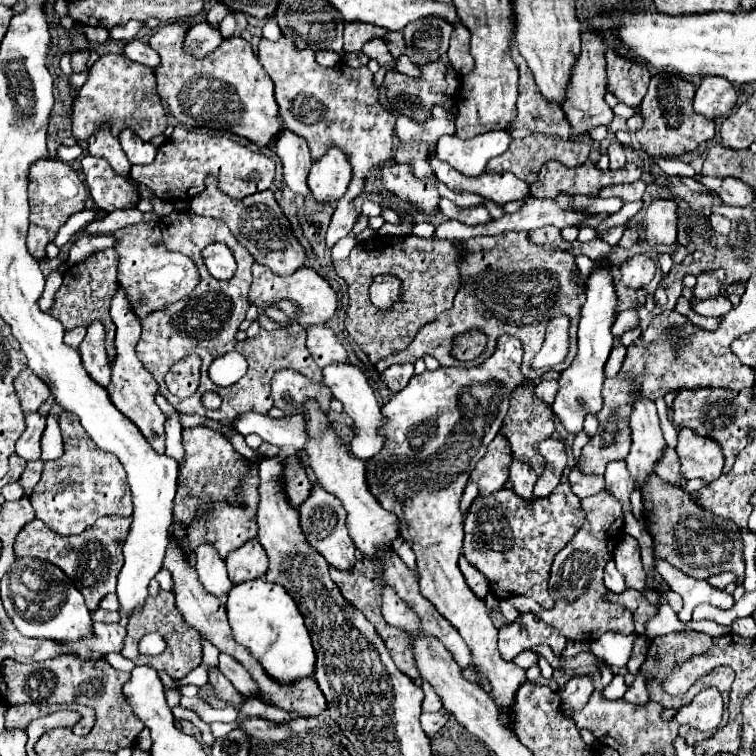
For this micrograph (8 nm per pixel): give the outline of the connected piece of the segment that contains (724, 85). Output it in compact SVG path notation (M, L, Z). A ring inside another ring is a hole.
M705 77L695 93L693 107L699 115L707 119L717 119L727 113L737 103L737 93L733 89L733 83L723 77Z

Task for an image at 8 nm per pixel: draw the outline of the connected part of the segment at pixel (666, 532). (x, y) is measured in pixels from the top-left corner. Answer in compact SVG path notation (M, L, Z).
M655 473L643 483L645 521L653 537L655 557L669 561L679 571L695 579L709 579L717 573L731 571L743 579L743 539L741 529L731 521L699 507L683 489L663 481Z

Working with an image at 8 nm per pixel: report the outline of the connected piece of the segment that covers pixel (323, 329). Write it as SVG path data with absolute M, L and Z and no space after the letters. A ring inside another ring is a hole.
M327 325L307 327L307 349L319 367L331 361L347 361L345 347Z

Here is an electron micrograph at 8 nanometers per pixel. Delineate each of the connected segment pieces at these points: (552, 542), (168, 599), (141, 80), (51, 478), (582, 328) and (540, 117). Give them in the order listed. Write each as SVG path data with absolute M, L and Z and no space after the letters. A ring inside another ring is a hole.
M563 479L549 497L535 499L531 505L515 497L515 491L503 487L487 497L475 497L471 503L465 515L463 555L487 577L489 589L497 599L527 595L543 609L551 609L555 603L547 593L547 583L553 557L567 545L569 537L581 529L583 521L581 499L571 491L567 479Z
M159 591L157 597L147 597L141 609L135 609L129 613L129 625L127 625L127 637L125 637L125 647L121 651L123 657L131 659L135 665L151 665L155 669L163 669L169 677L173 679L183 679L189 671L199 667L201 663L201 637L199 633L183 621L183 615L175 607L175 595ZM157 631L165 639L165 653L155 655L155 657L145 657L137 653L137 645L143 635Z
M113 53L101 55L93 63L87 83L77 91L77 99L73 101L73 109L71 109L73 135L85 143L91 137L91 133L97 129L97 125L101 125L103 121L111 123L115 135L119 135L119 129L129 127L143 141L149 141L151 137L161 135L167 129L167 111L157 95L153 69L135 63L125 55L113 55Z
M61 411L59 425L65 441L65 453L55 461L45 461L41 479L29 495L37 519L41 519L51 531L59 535L79 535L99 517L131 515L131 489L127 485L127 475L119 459L113 453L101 451L73 413Z
M601 257L593 261L591 275L587 279L587 301L581 307L581 321L579 321L579 333L577 333L577 343L579 343L579 353L569 369L565 369L559 377L559 391L553 401L553 411L557 419L565 425L565 429L573 435L577 435L583 429L583 419L587 413L599 413L601 409L601 387L603 387L603 367L605 361L613 349L613 335L611 335L611 325L615 321L615 309L619 305L615 285L613 285L613 275L611 275L611 259Z
M511 39L511 57L519 67L521 83L519 83L519 115L507 127L507 133L511 133L513 139L527 137L529 133L557 133L559 137L569 139L571 127L563 115L561 105L551 103L541 95L531 69L517 51L515 39Z

